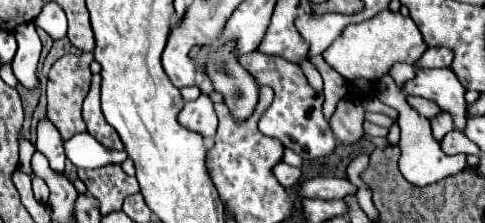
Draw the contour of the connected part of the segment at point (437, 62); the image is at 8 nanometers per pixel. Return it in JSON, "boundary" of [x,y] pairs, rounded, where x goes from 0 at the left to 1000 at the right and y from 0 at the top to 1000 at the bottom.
{"boundary":[[[882,215],[854,305],[920,305],[928,296],[932,260],[936,242],[928,215]]]}

